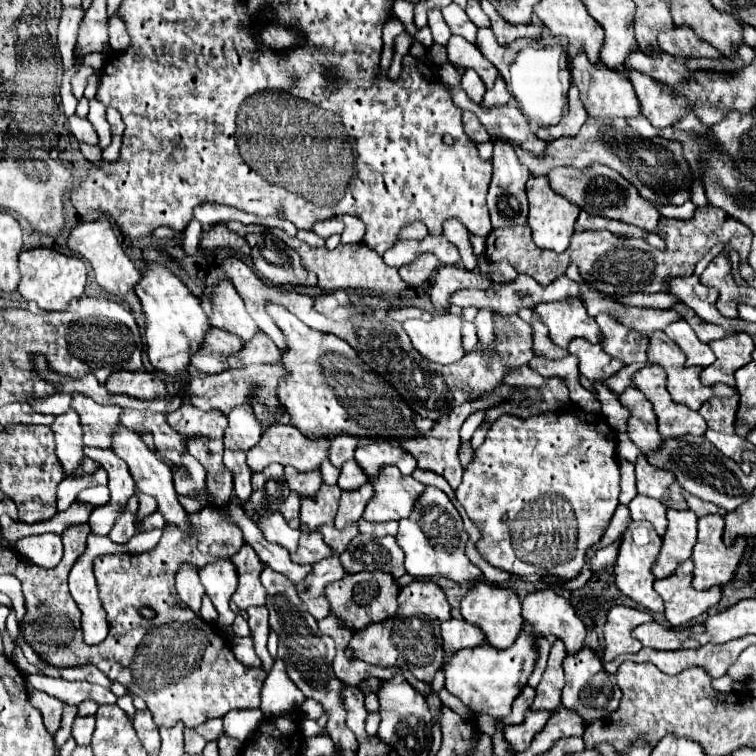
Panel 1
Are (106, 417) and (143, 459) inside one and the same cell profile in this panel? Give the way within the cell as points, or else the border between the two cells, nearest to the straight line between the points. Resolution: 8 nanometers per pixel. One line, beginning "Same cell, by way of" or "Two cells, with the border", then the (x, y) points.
Two cells, with the border (111, 449), (111, 436), (113, 435), (113, 432), (117, 431), (118, 425), (120, 423)

